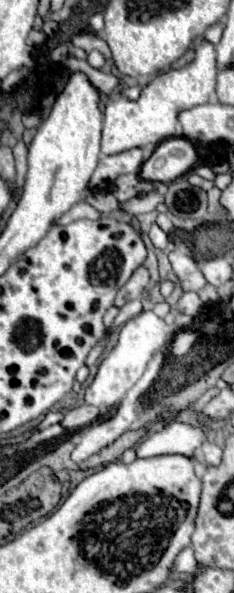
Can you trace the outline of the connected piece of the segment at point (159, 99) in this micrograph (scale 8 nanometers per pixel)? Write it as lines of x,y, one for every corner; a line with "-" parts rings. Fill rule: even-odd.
208,42
194,46
196,58
188,70
170,70
154,78
140,94
140,100
130,102
122,96
106,104
104,128
102,128
102,152
118,154
136,146
146,146
150,142
162,142
176,136
176,116
184,108
192,108
208,102
216,88
216,50

